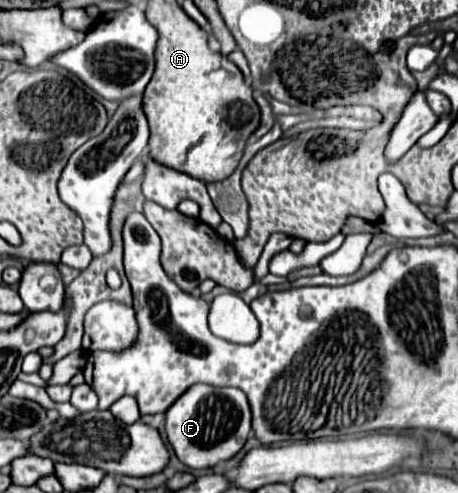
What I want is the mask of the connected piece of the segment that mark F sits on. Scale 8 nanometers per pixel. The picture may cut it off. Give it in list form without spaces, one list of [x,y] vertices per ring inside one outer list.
[[[196,383],[166,411],[166,435],[182,463],[192,469],[206,469],[222,459],[232,459],[244,447],[250,433],[250,417],[248,399],[240,389]]]

